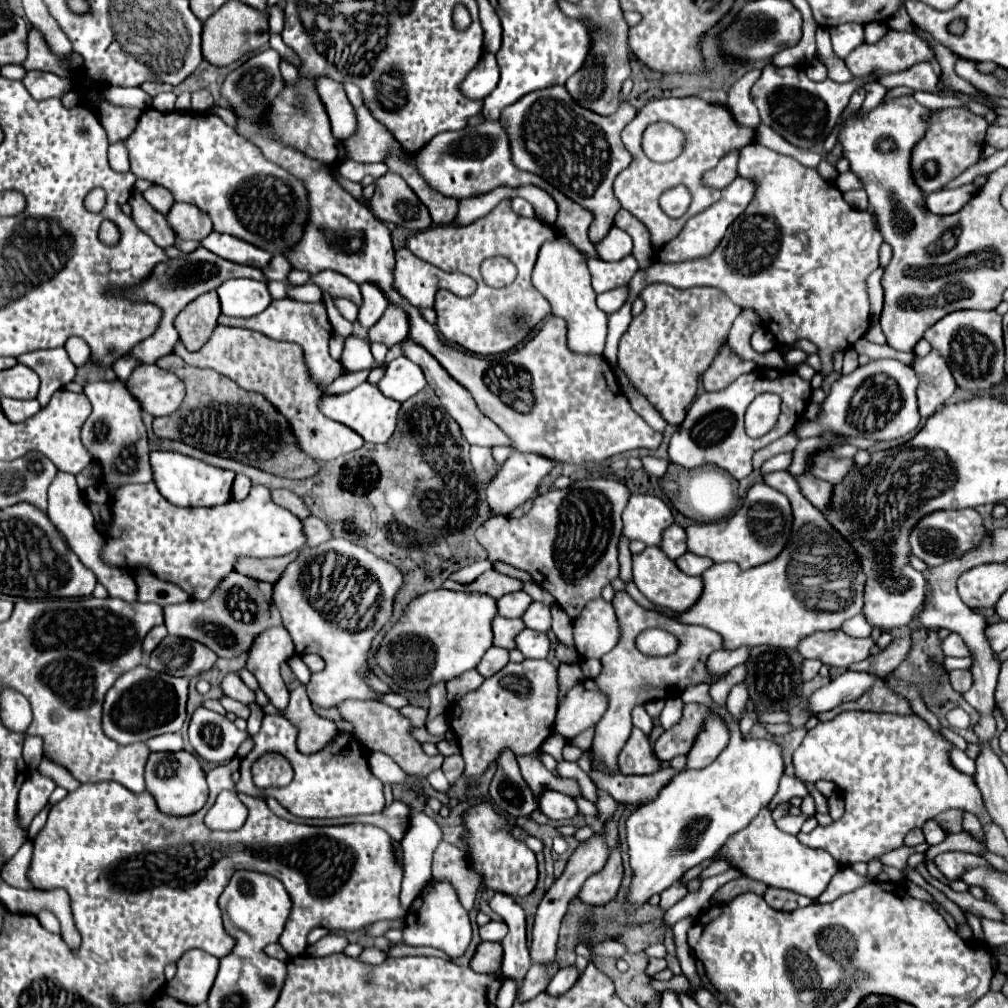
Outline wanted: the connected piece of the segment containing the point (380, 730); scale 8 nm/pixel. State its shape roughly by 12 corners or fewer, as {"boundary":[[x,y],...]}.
{"boundary":[[342,702],[368,750],[427,777],[444,756],[424,754],[414,726],[382,702]]}

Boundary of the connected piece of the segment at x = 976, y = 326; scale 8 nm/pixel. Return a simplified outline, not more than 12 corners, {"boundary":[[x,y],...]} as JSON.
{"boundary":[[958,310],[924,332],[960,388],[1004,380],[1002,316]]}

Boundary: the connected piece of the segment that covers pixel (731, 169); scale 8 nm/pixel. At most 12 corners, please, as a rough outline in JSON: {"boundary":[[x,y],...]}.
{"boundary":[[738,150],[728,152],[720,164],[706,172],[703,182],[714,188],[728,186],[736,174]]}

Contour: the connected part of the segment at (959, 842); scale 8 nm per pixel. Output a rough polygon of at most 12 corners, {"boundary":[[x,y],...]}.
{"boundary":[[950,834],[930,846],[924,863],[948,850],[978,852],[984,848],[970,834]]}

